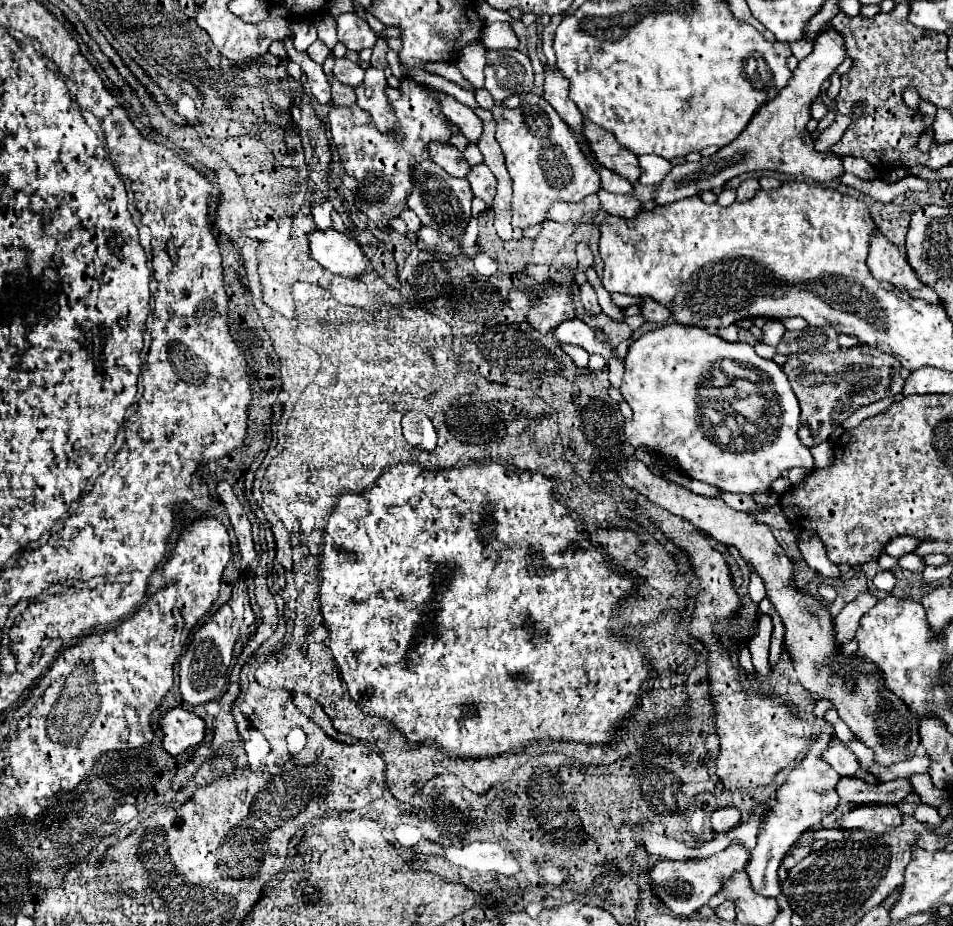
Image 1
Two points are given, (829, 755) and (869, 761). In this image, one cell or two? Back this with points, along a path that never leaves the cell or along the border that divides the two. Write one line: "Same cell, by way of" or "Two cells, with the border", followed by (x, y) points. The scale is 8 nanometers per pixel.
Two cells, with the border (845, 744), (845, 746), (848, 746), (849, 750), (852, 750), (853, 754), (855, 754), (861, 765), (861, 768)

